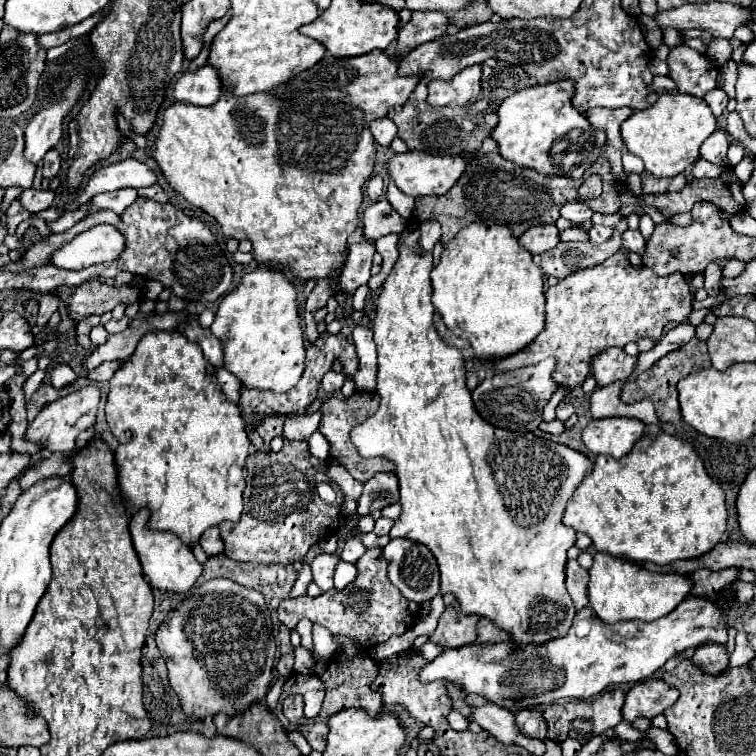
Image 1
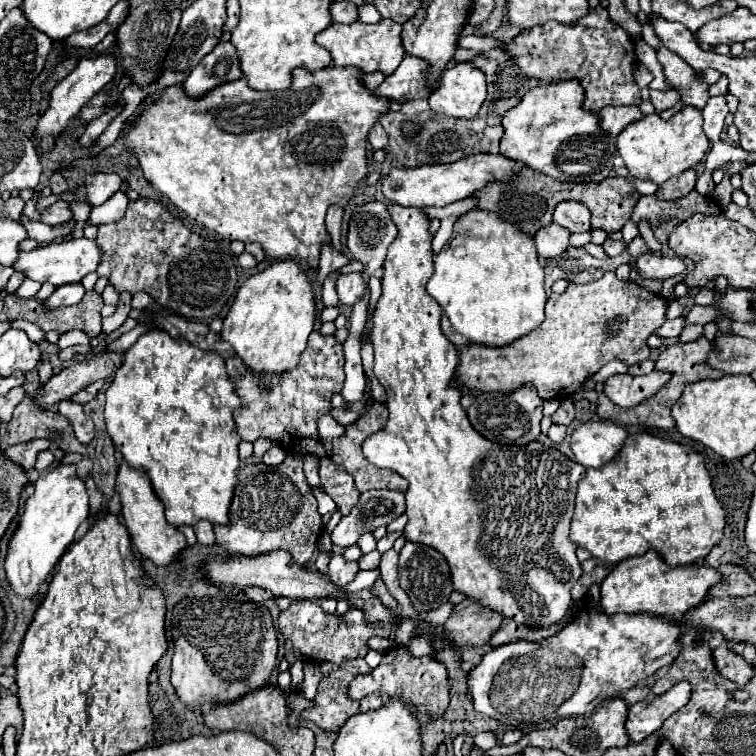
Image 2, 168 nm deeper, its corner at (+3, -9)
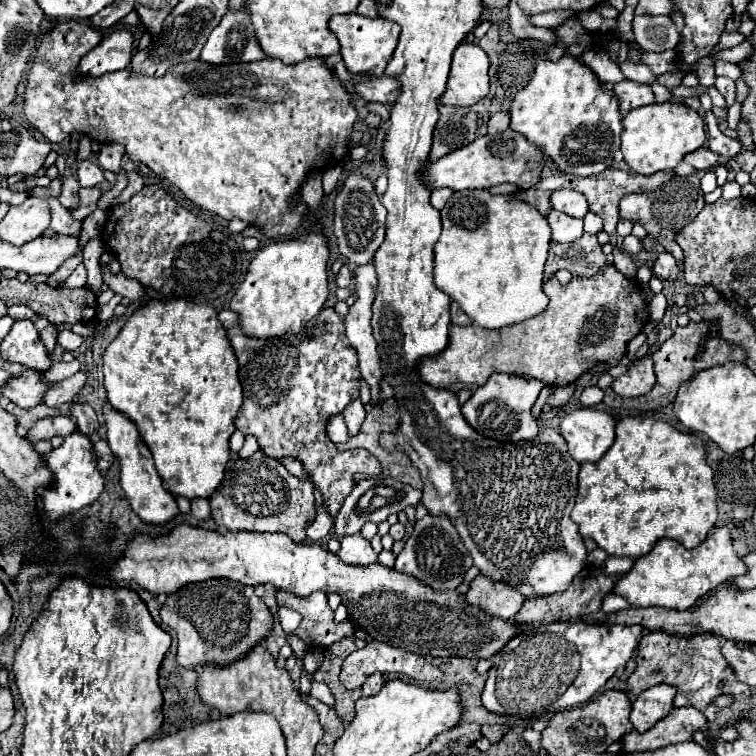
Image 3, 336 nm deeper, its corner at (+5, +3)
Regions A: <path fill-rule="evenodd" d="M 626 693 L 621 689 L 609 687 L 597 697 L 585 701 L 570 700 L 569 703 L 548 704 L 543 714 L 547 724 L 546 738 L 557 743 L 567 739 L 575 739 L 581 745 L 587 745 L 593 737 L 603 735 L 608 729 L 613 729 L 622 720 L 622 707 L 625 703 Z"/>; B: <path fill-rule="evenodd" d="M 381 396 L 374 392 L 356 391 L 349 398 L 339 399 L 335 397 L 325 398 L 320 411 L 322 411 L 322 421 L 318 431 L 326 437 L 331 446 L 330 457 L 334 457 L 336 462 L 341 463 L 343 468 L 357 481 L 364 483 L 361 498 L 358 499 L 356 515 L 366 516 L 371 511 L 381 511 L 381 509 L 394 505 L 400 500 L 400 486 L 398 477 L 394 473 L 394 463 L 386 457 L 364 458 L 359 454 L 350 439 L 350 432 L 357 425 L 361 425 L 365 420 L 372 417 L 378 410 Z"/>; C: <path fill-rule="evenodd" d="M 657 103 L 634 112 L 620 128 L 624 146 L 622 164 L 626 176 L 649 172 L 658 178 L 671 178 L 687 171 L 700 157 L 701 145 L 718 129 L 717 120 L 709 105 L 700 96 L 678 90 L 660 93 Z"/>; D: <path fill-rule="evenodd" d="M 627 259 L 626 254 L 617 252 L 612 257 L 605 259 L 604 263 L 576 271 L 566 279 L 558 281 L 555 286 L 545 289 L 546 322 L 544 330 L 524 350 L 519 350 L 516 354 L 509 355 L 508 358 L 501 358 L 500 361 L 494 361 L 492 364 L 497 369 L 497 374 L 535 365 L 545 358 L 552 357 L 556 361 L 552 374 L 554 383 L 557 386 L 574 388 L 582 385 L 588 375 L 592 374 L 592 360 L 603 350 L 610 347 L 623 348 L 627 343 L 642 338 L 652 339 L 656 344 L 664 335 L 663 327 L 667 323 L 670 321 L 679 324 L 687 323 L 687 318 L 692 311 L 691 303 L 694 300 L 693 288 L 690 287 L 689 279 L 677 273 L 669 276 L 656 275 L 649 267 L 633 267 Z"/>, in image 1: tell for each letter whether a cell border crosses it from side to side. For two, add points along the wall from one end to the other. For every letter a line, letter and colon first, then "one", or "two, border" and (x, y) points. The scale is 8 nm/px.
A: one
B: two, border (393, 472), (377, 471), (364, 484)
C: two, border (623, 150), (634, 154), (643, 163), (646, 171)
D: one

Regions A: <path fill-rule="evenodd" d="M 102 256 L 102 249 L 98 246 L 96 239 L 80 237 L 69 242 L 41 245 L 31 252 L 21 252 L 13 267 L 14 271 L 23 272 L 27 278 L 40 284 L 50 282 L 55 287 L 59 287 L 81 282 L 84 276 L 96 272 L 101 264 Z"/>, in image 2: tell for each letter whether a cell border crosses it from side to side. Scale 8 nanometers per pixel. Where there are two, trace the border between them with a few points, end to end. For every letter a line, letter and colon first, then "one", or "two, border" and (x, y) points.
A: one

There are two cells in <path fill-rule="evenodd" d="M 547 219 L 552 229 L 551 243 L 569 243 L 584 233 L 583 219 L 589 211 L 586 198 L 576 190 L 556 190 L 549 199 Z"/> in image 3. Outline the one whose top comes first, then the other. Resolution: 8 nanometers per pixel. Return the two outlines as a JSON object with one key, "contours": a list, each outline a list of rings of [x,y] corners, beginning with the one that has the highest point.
{"contours":[[[[560,189],[556,190],[549,199],[551,209],[557,212],[564,212],[568,216],[584,219],[589,211],[586,198],[576,190]]],[[[549,209],[547,219],[552,229],[551,243],[569,243],[578,240],[584,233],[583,219],[574,218],[557,212],[554,209]]]]}

